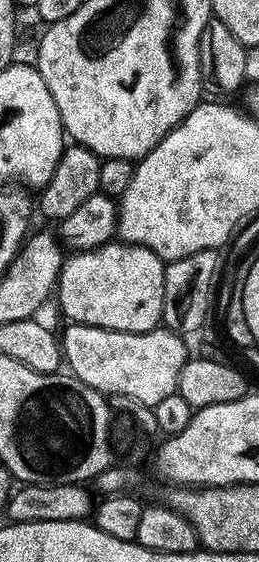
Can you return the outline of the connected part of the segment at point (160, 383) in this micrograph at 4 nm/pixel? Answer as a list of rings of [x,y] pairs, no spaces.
[[[68,323],[65,326],[64,337],[62,333],[62,357],[72,376],[77,377],[83,385],[94,387],[105,395],[113,393],[116,397],[129,397],[129,402],[149,407],[162,403],[166,395],[176,392],[178,375],[190,357],[190,352],[184,346],[185,338],[181,334],[173,333],[167,327],[157,327],[145,333],[123,333],[93,325]]]

